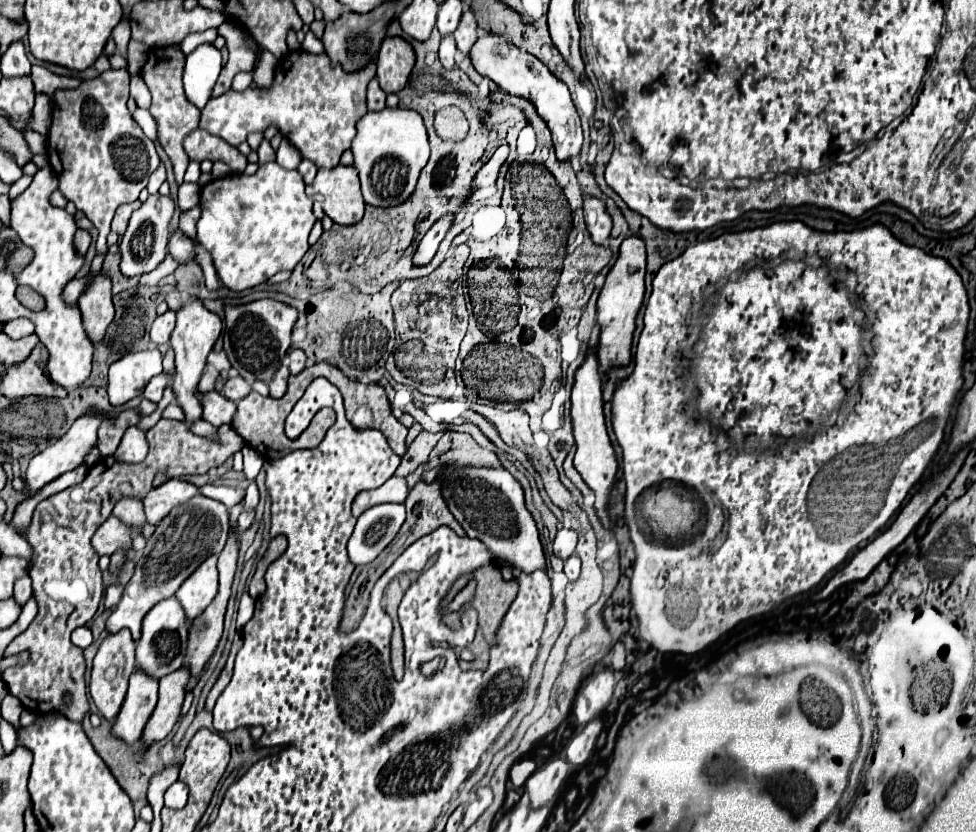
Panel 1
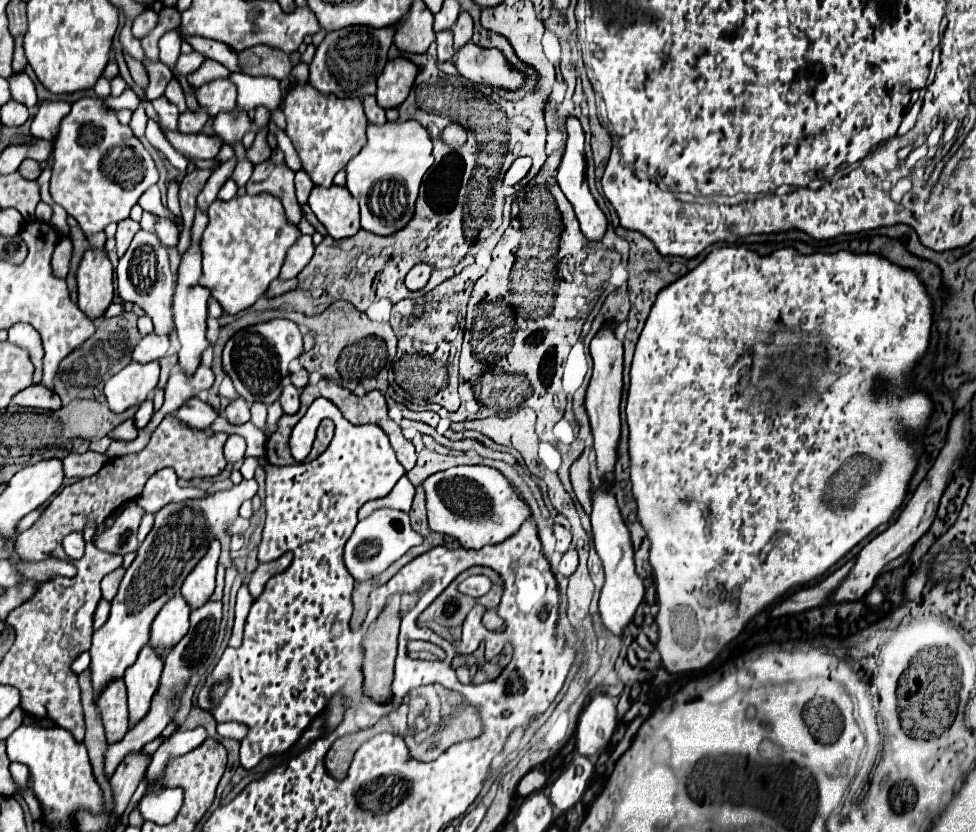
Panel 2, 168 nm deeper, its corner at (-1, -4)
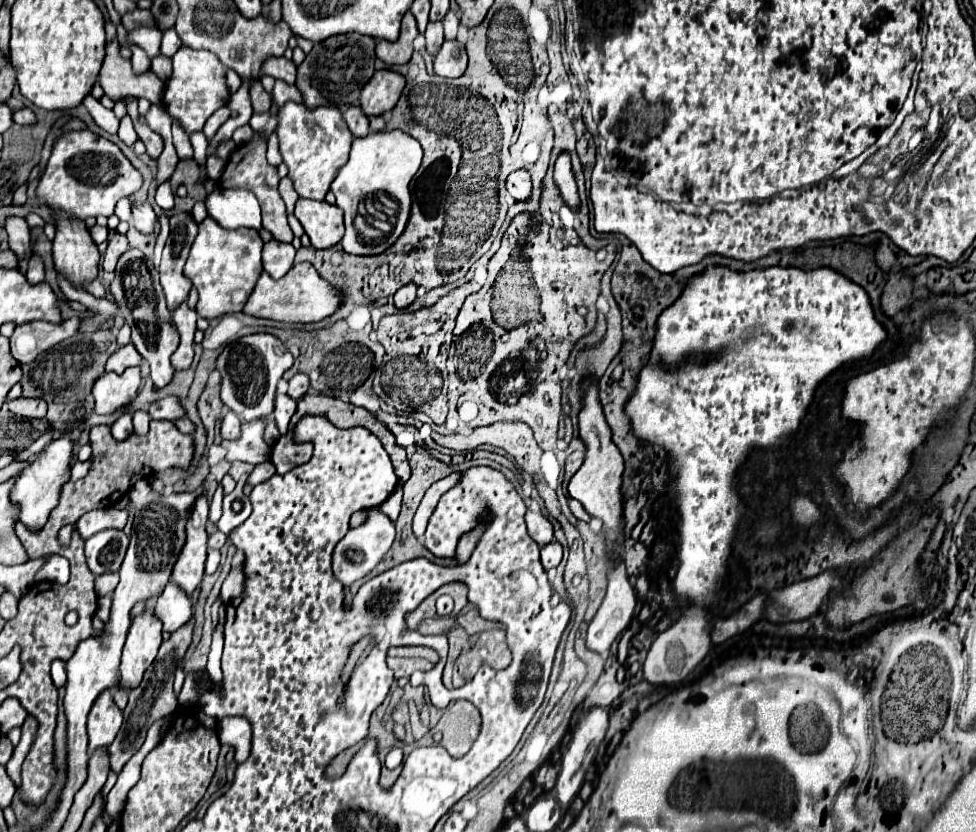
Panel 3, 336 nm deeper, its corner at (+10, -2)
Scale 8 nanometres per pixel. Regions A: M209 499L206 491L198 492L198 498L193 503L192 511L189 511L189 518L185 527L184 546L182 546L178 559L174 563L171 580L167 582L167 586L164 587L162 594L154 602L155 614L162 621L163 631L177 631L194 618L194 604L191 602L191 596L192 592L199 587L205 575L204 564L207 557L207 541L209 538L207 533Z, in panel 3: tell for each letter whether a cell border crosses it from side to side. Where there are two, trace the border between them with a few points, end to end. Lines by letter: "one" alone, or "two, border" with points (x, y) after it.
A: two, border (171, 580), (180, 588), (190, 597)

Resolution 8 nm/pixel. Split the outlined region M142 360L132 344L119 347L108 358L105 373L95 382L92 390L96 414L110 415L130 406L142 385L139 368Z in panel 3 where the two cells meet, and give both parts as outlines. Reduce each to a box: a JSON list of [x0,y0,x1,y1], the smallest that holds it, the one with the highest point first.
[[105,344,142,374],[93,366,142,415]]

